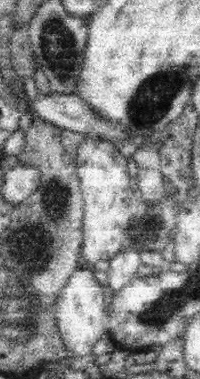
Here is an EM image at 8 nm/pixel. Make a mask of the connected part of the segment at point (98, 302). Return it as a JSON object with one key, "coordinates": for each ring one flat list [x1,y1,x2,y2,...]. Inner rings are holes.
{"coordinates":[[76,270,67,284,60,290,57,302,57,318,59,334,62,340,62,352,64,358,84,360,92,354,94,345,101,336,108,332,108,318,104,311,103,287,93,278,93,272,89,270]]}

